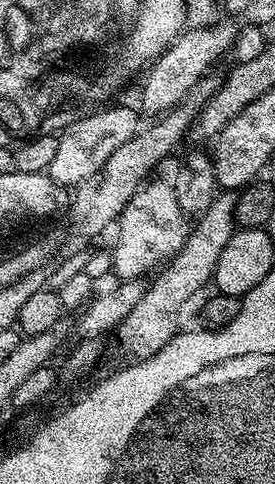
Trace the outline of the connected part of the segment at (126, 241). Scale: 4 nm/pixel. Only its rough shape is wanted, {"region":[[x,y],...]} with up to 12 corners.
{"region":[[147,180],[116,222],[112,273],[161,270],[190,233],[169,180]]}

